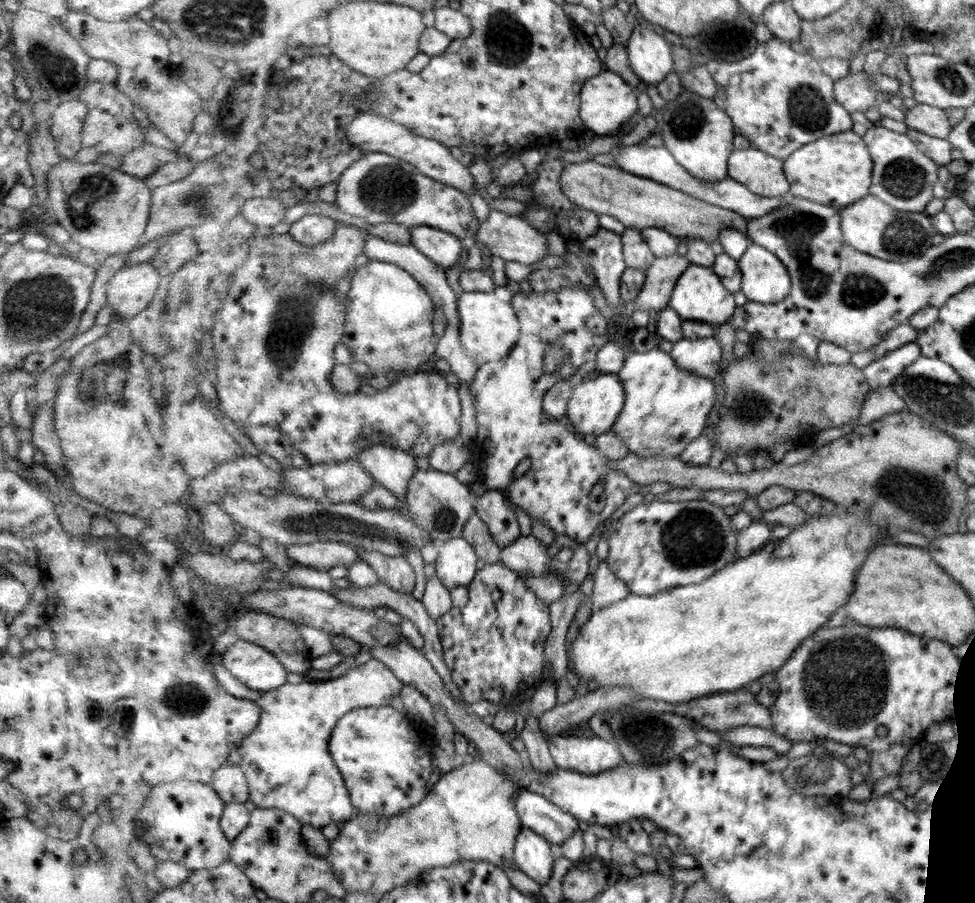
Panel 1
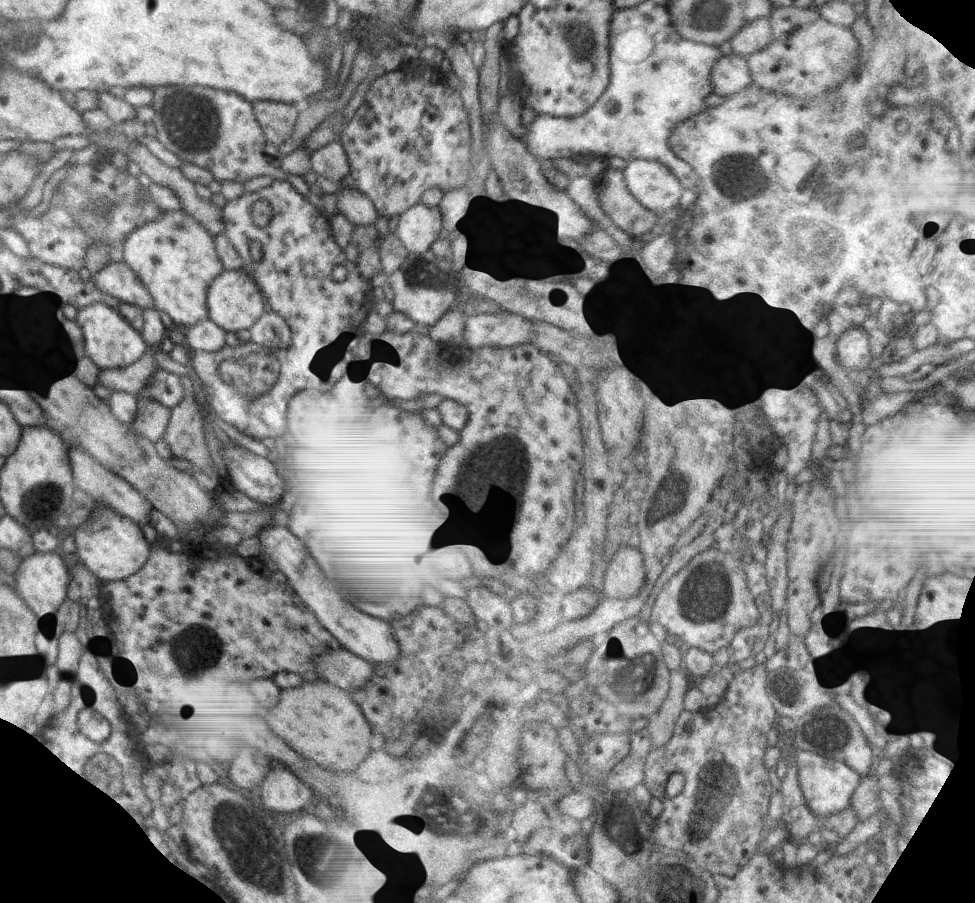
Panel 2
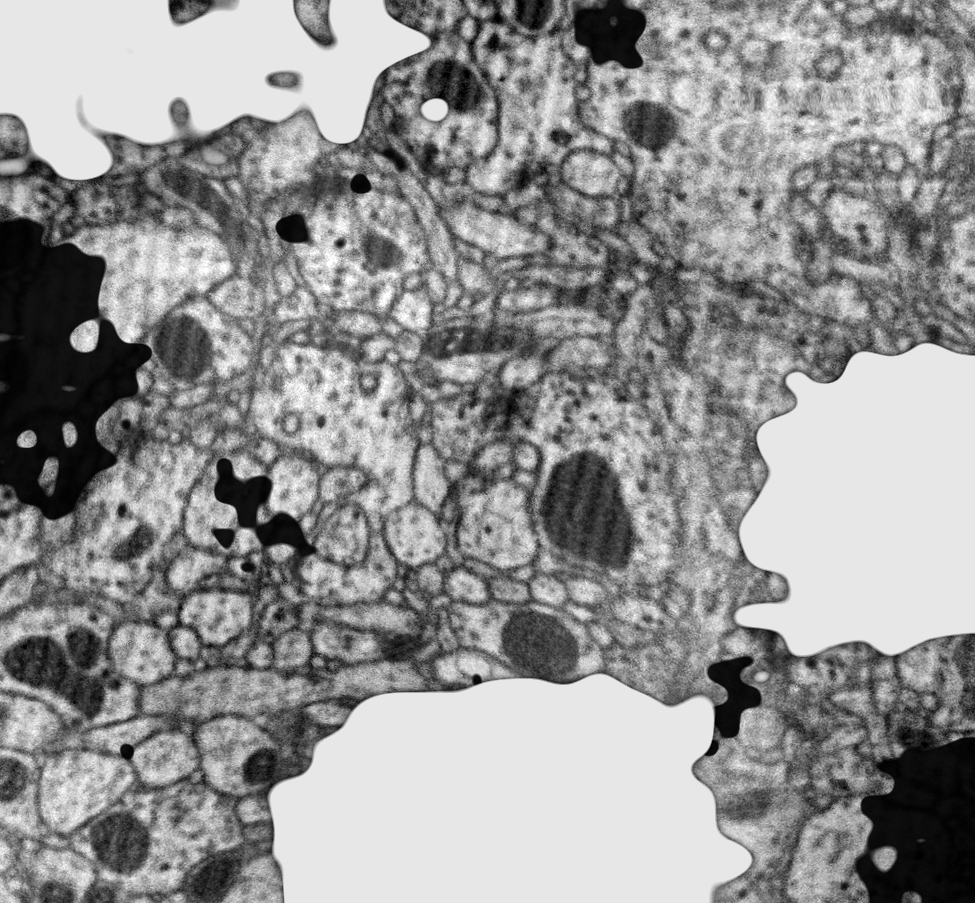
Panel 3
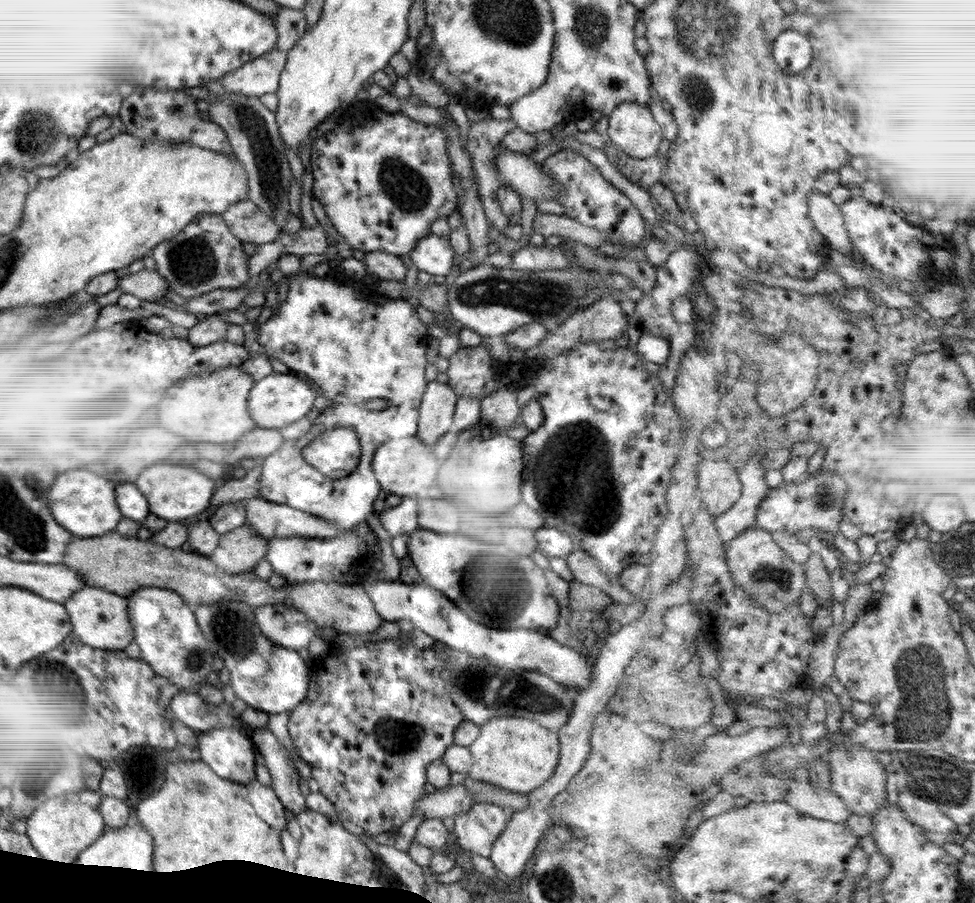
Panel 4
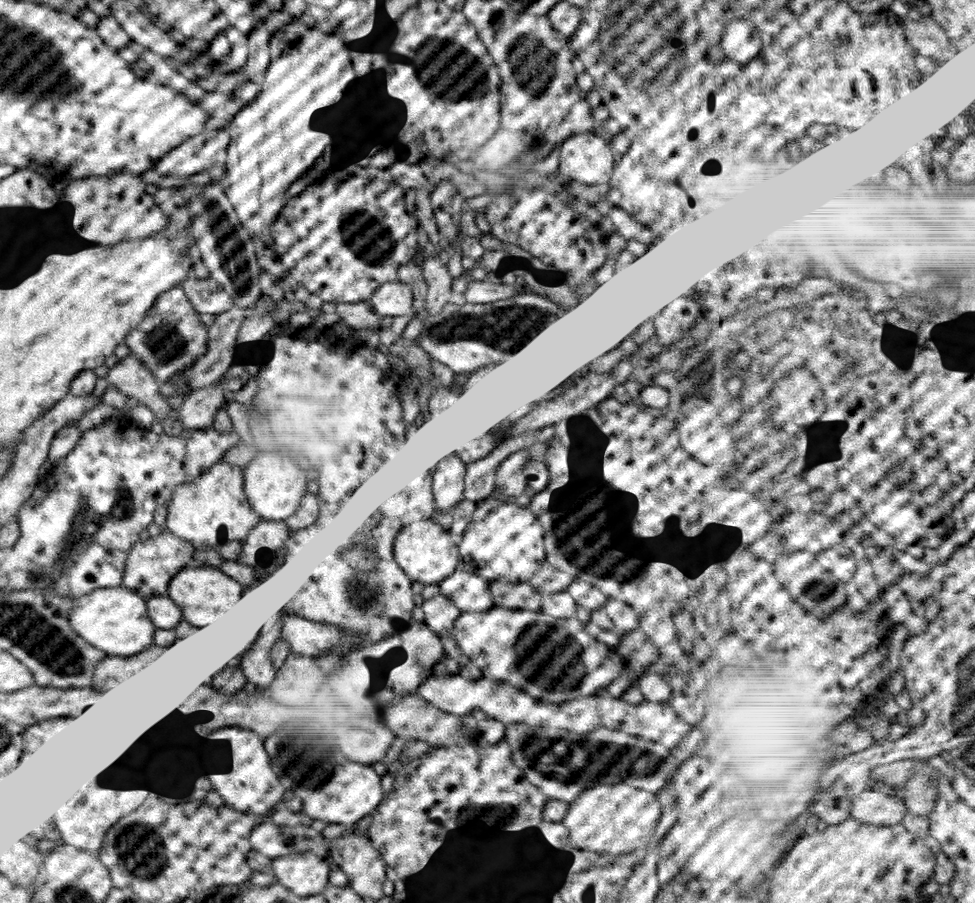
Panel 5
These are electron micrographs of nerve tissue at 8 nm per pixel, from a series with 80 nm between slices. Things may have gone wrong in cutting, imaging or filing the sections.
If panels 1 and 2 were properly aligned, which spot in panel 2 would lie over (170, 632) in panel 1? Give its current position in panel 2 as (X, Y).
(719, 243)

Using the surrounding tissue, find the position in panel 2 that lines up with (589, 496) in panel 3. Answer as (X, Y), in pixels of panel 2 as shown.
(494, 480)

